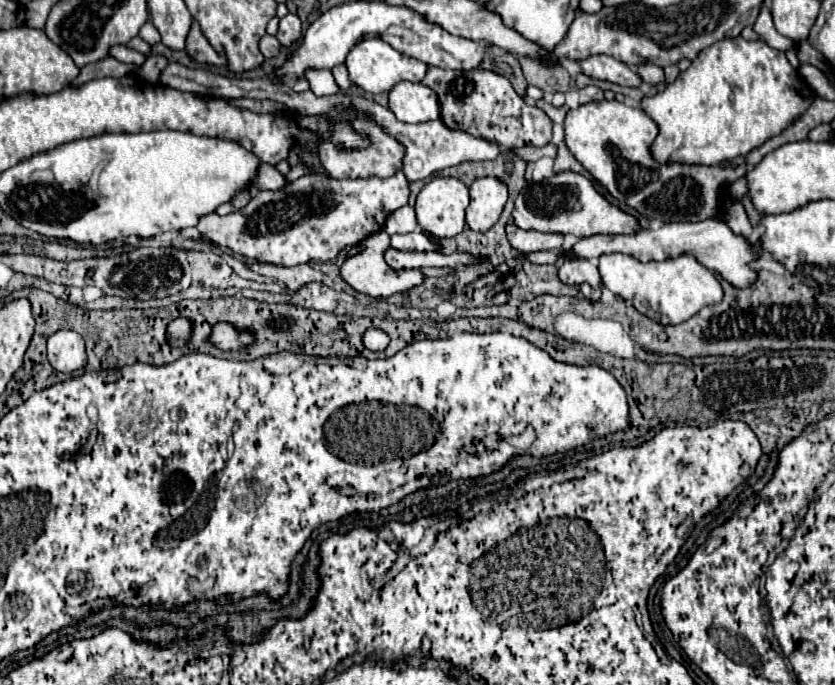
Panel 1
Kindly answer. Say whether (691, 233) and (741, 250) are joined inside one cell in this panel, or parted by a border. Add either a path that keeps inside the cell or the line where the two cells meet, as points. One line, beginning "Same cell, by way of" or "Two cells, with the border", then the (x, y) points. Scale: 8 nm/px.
Same cell, by way of (715, 236)

